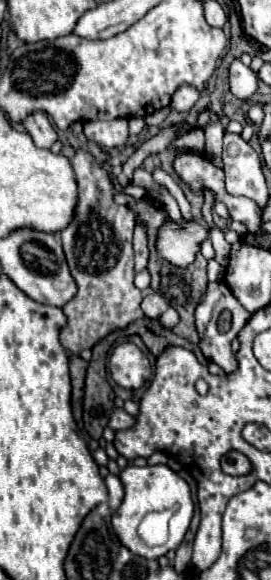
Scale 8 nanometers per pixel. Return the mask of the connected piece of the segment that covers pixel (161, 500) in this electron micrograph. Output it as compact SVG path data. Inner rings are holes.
M129 465L121 475L123 487L125 487L125 497L121 507L111 515L111 525L117 533L117 537L121 539L121 543L133 551L139 557L145 559L159 559L161 555L165 555L171 549L177 549L185 537L185 531L189 527L191 515L193 515L193 499L191 499L191 491L185 479L181 479L175 471L171 471L167 465L145 465L145 467L135 467ZM175 505L183 507L183 521L173 521L175 531L169 533L169 541L161 547L149 547L147 543L143 543L143 539L137 535L137 527L143 521L143 517L151 511L163 511L163 509L171 509Z

